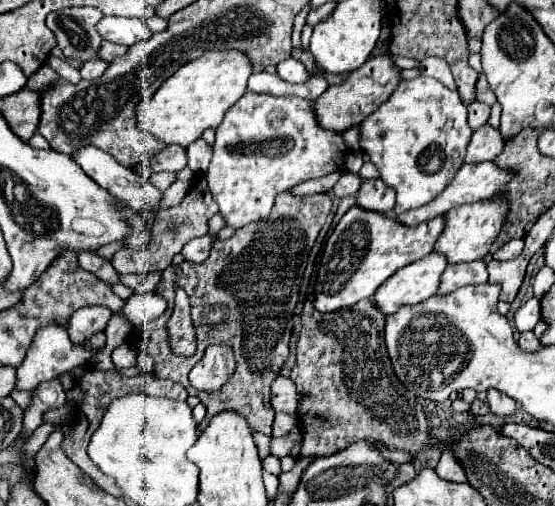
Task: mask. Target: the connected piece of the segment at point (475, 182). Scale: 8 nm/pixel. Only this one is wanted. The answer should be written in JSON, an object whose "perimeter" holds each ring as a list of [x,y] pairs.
{"perimeter":[[[486,161],[482,165],[462,165],[458,169],[458,173],[454,175],[452,183],[430,203],[426,203],[424,207],[420,209],[412,209],[412,211],[406,211],[402,215],[394,215],[394,219],[402,225],[408,225],[408,227],[414,227],[422,221],[428,221],[428,219],[434,219],[434,217],[440,217],[444,215],[446,211],[450,211],[452,207],[458,207],[458,205],[464,205],[464,203],[476,203],[476,201],[484,201],[484,199],[490,199],[490,193],[498,191],[502,185],[506,185],[506,181],[510,181],[510,173],[502,173],[502,169],[494,169],[494,163]]]}

